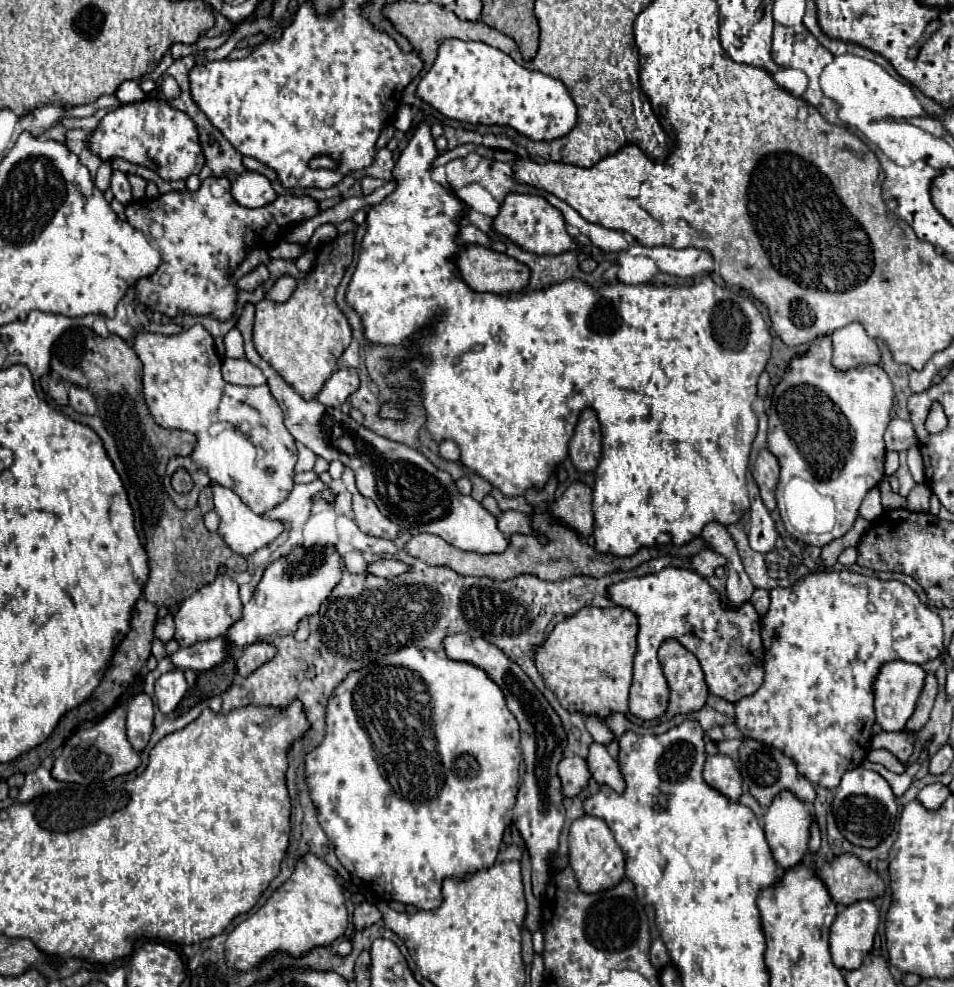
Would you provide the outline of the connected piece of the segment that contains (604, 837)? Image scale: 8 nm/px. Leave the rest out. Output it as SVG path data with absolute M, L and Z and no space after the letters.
M582 816L574 820L570 828L570 868L578 880L578 886L586 894L608 890L624 880L624 854L614 840L608 824L596 816Z

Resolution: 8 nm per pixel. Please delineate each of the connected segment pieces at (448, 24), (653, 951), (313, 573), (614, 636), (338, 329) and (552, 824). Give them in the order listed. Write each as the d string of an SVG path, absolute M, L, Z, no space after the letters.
M394 2L394 4L390 4L390 6L384 8L384 14L386 14L386 18L390 18L390 22L396 26L396 30L398 30L400 34L404 34L404 36L410 40L410 44L412 44L414 50L420 54L420 58L422 58L422 62L424 63L424 68L421 73L418 77L414 78L406 87L406 90L404 90L402 102L408 104L408 106L416 106L416 108L420 108L420 110L428 110L428 108L430 108L424 100L420 100L420 98L416 96L416 88L422 75L425 75L432 67L432 64L434 64L434 60L436 60L436 56L438 56L440 44L442 44L444 40L448 40L448 38L484 42L484 44L488 44L488 46L494 46L494 48L498 48L498 50L510 54L512 60L518 62L520 66L524 66L524 68L534 68L532 62L524 62L524 60L522 60L522 56L520 56L520 52L518 52L518 46L516 46L516 42L514 42L512 38L504 36L502 32L498 32L498 30L494 30L494 28L490 28L490 26L486 26L484 22L460 20L454 12L448 12L448 10L442 8L440 4L434 4L434 2L426 2L426 4L418 4L418 2Z
M654 940L652 946L650 946L650 962L656 970L662 970L666 964L670 964L670 956L668 956L668 950L664 946L662 940Z
M312 546L294 548L288 556L274 560L256 586L252 600L244 606L242 618L228 630L226 638L232 642L232 650L254 644L254 642L274 642L282 636L292 636L298 622L318 614L320 606L330 602L332 590L342 580L342 556L336 546Z
M586 606L574 616L568 616L564 622L556 624L544 646L536 652L536 666L546 682L546 686L556 694L560 704L568 712L584 712L596 716L608 716L610 712L622 712L630 718L628 710L628 690L632 682L632 660L636 654L636 636L638 636L638 618L628 608L596 608Z
M346 232L336 236L330 242L324 242L316 248L316 262L312 270L298 282L296 292L290 296L290 300L278 304L270 300L262 300L256 304L256 318L254 318L254 346L258 354L304 398L316 398L316 394L322 390L324 382L332 376L336 370L338 358L342 352L350 346L352 340L352 328L348 324L348 318L342 314L342 310L336 304L336 288L350 266L354 256L354 232Z
M446 634L444 636L444 652L452 660L472 662L482 668L504 692L510 712L516 716L522 732L522 756L526 764L524 782L518 790L514 804L514 826L526 842L526 848L532 858L532 892L534 898L540 898L548 884L548 858L558 848L560 830L564 826L564 806L560 794L560 778L556 766L566 748L566 734L558 714L552 710L548 700L536 690L532 680L512 662L498 646L490 644L484 638L472 638L468 634Z

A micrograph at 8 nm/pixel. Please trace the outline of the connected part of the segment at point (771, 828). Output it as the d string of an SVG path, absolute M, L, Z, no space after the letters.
M782 790L774 802L768 806L766 814L764 814L764 832L766 832L766 840L772 848L774 860L784 868L790 870L796 864L800 864L800 860L804 858L806 850L808 850L808 840L810 840L810 826L812 826L814 818L810 814L810 808L796 798L790 790Z

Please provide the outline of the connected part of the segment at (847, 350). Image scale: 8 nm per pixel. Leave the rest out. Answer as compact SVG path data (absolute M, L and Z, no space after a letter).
M852 322L836 330L832 334L832 342L834 342L832 364L838 370L856 368L858 364L880 364L882 362L876 340L870 338L858 322Z

